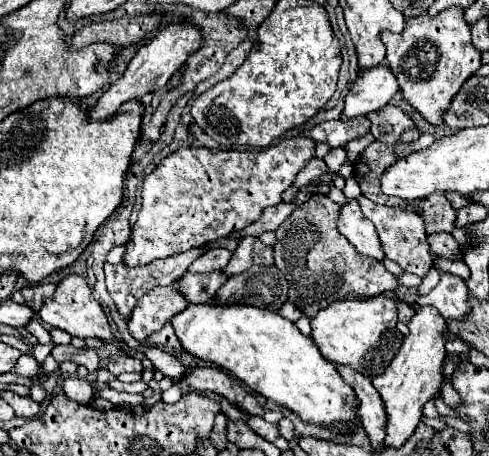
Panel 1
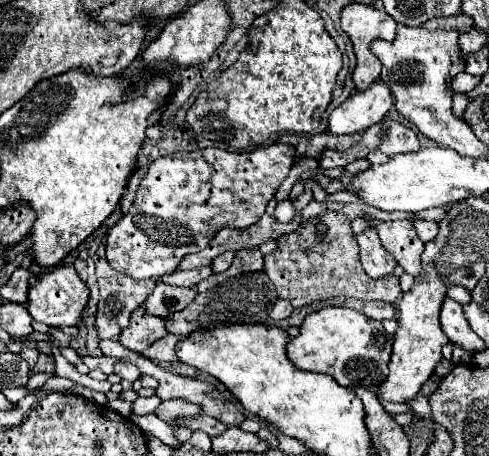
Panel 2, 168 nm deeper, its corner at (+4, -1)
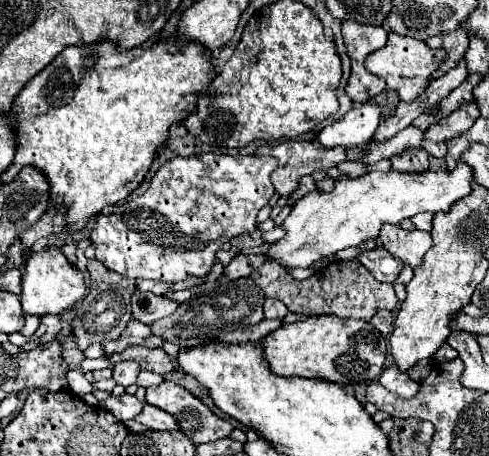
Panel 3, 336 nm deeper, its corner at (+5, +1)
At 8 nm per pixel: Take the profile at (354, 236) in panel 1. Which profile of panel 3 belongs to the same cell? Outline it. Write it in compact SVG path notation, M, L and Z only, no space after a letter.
M383 246L359 254L359 260L379 282L391 282L393 284L401 272L401 268L403 268L403 262L399 258L391 256Z

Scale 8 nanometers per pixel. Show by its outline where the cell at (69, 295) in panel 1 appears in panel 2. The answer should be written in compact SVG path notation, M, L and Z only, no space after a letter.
M68 262L68 264L60 264L54 270L48 270L48 272L42 272L36 276L34 284L28 290L26 308L32 316L32 320L36 320L36 322L44 322L52 328L74 326L76 322L80 322L80 314L88 302L88 294L90 294L90 290L88 290L86 282L78 276L74 264Z

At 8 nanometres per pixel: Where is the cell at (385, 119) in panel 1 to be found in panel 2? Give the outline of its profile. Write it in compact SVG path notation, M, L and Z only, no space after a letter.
M390 122L388 136L386 136L384 144L380 146L380 150L388 156L418 152L420 150L420 140L408 126L404 126L400 122Z

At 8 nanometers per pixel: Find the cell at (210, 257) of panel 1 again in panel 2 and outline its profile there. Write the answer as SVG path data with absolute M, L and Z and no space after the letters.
M194 268L194 270L174 272L172 276L162 276L162 278L160 278L160 282L162 282L162 284L170 284L170 286L192 288L192 286L196 286L200 280L208 278L210 274L212 274L212 268Z

